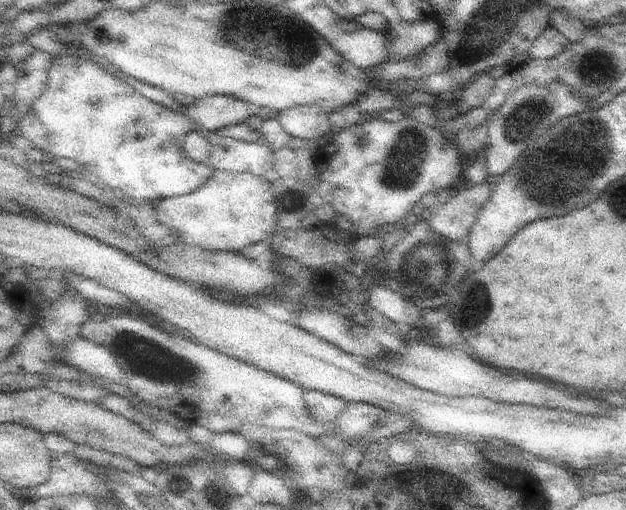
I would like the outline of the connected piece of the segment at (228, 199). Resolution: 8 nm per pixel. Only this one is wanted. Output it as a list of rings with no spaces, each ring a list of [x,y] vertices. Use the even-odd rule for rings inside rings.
[[[218,169],[199,189],[185,195],[162,199],[156,202],[153,209],[158,222],[176,231],[180,241],[189,245],[200,245],[209,251],[232,251],[235,253],[236,250],[240,251],[249,244],[266,242],[279,229],[277,201],[278,198],[272,183],[265,177],[253,175],[248,171],[233,173]]]

